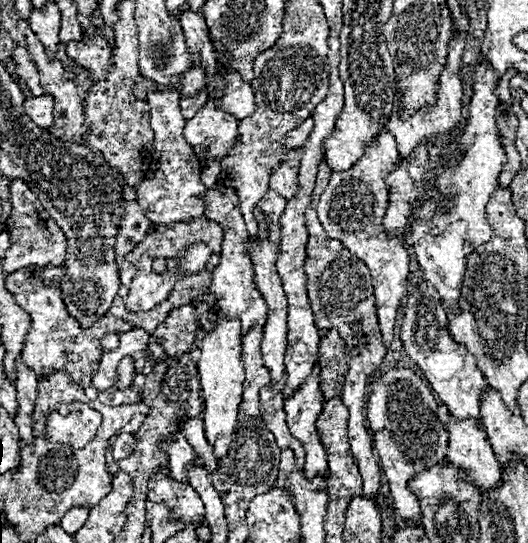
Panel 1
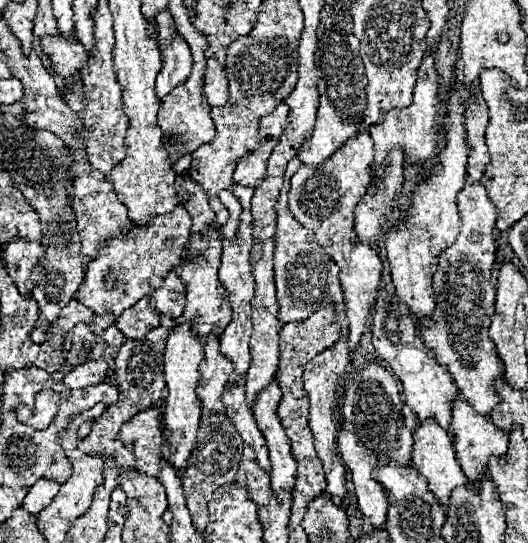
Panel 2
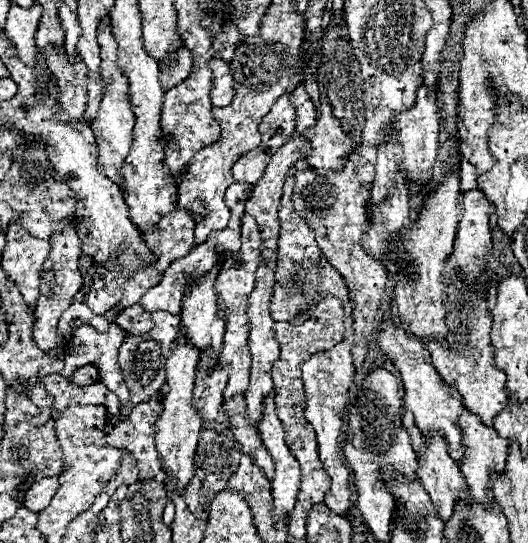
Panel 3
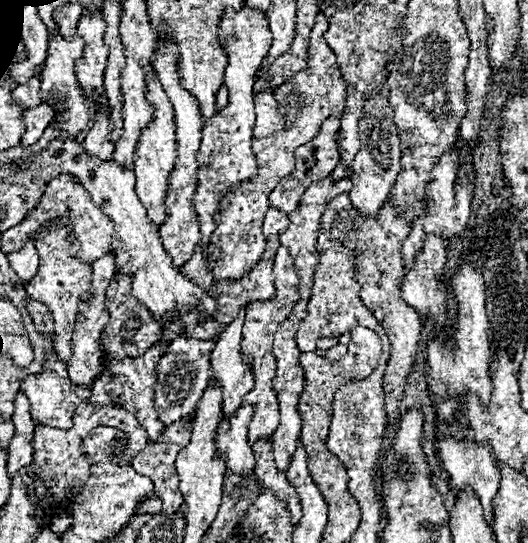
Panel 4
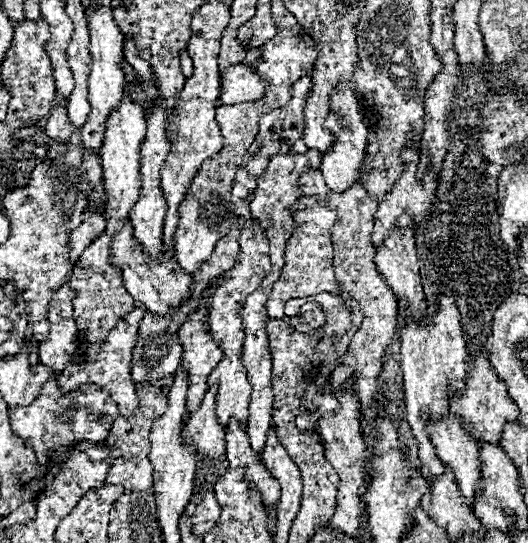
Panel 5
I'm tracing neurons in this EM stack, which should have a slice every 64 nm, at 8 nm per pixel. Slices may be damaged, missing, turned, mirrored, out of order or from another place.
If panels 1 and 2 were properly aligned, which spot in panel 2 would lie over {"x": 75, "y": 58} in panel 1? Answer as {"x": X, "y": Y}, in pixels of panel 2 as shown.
{"x": 48, "y": 42}

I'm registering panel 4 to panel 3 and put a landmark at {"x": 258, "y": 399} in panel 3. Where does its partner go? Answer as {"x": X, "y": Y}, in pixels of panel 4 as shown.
{"x": 285, "y": 431}

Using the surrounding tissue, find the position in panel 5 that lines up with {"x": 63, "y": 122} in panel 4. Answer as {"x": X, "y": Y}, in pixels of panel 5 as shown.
{"x": 27, "y": 97}

